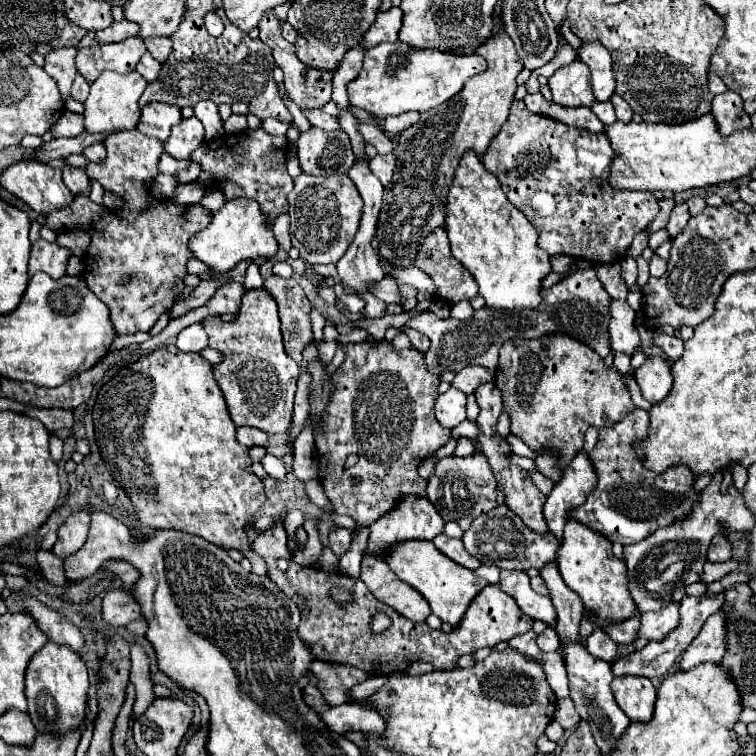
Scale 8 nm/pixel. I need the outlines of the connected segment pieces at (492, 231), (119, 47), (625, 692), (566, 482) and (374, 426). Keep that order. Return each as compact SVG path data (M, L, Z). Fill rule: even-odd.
M464 154L462 162L458 164L456 178L452 182L448 204L446 204L446 232L450 238L452 254L462 266L476 278L480 286L480 296L486 300L488 308L496 310L538 310L542 302L542 282L552 272L550 254L538 248L538 232L528 222L528 218L514 208L514 204L502 192L502 186L494 174L490 174L476 154Z
M138 36L122 40L118 44L96 44L78 50L76 68L86 78L86 82L92 84L104 70L130 74L144 52L146 52L144 40Z
M638 676L614 678L612 692L618 706L632 722L648 722L654 716L656 688L648 678Z
M582 450L566 468L562 480L548 494L544 504L544 516L548 530L562 540L562 528L566 524L568 510L580 506L586 496L594 490L598 482L598 474L594 472L592 458Z
M368 342L348 344L344 352L346 358L334 376L334 398L324 414L326 428L322 434L316 434L316 456L320 460L318 478L324 494L332 500L338 514L354 518L358 526L370 526L378 518L392 512L404 496L424 496L428 482L418 476L418 464L432 458L434 452L438 452L450 440L450 430L440 426L434 416L440 378L426 368L422 352L404 350L398 354L388 342L380 342L376 348L372 348ZM348 456L354 456L354 462L348 462ZM352 476L360 478L358 486L352 484Z

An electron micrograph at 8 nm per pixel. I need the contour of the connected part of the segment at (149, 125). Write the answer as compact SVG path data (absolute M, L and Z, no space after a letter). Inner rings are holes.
M150 102L142 108L142 118L138 122L138 130L142 134L154 136L162 142L168 140L170 128L182 120L180 108L162 102Z

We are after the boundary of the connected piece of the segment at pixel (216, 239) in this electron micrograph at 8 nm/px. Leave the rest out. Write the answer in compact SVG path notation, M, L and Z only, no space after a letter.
M234 198L226 202L218 212L214 212L212 222L190 240L190 248L198 260L206 262L212 268L214 274L232 270L244 258L274 258L278 252L278 242L268 220L270 218L266 218L256 200Z

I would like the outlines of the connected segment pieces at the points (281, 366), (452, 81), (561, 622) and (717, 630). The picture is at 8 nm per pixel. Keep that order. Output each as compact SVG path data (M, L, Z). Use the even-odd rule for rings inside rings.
M264 288L248 290L238 318L222 322L220 316L208 316L202 326L208 334L208 346L224 356L220 364L212 366L212 372L224 394L232 422L236 426L254 426L268 436L286 434L292 428L300 366L284 352L274 298Z
M402 42L394 44L382 44L374 46L366 52L364 66L360 74L346 84L350 106L364 108L376 118L388 118L388 116L400 116L406 112L426 112L436 108L438 104L446 102L454 94L458 94L464 86L464 82L472 76L478 76L486 72L486 60L478 54L468 54L468 56L456 56L456 54L442 54L440 50L410 50L410 46L402 46Z
M556 564L546 566L546 570L542 570L540 576L544 578L544 582L550 590L552 604L556 608L556 632L560 636L560 642L562 644L582 642L578 628L580 628L580 620L584 618L586 608L584 608L580 596L564 584Z
M724 610L714 612L702 626L698 638L686 648L686 654L680 658L680 668L688 670L702 662L720 662L726 654L726 620Z

